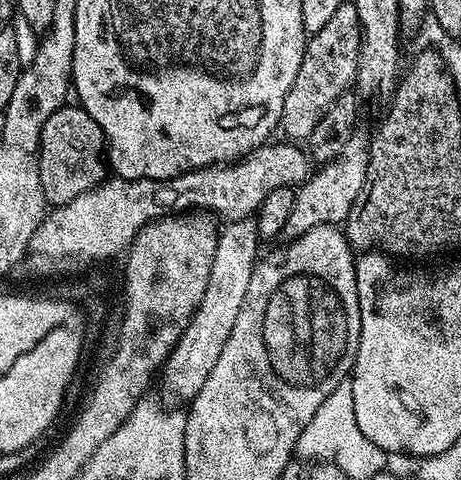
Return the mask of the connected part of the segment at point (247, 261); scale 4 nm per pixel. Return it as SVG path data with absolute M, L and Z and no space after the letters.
M252 216L240 222L224 222L217 233L214 264L210 266L210 284L206 284L206 296L202 296L202 304L198 304L194 316L158 374L159 397L169 407L176 408L181 404L191 403L192 398L202 392L206 376L210 376L226 340L230 340L234 323L238 321L238 312L242 308L242 300L246 300L250 276L261 253L260 245L262 239L256 231L255 217Z

